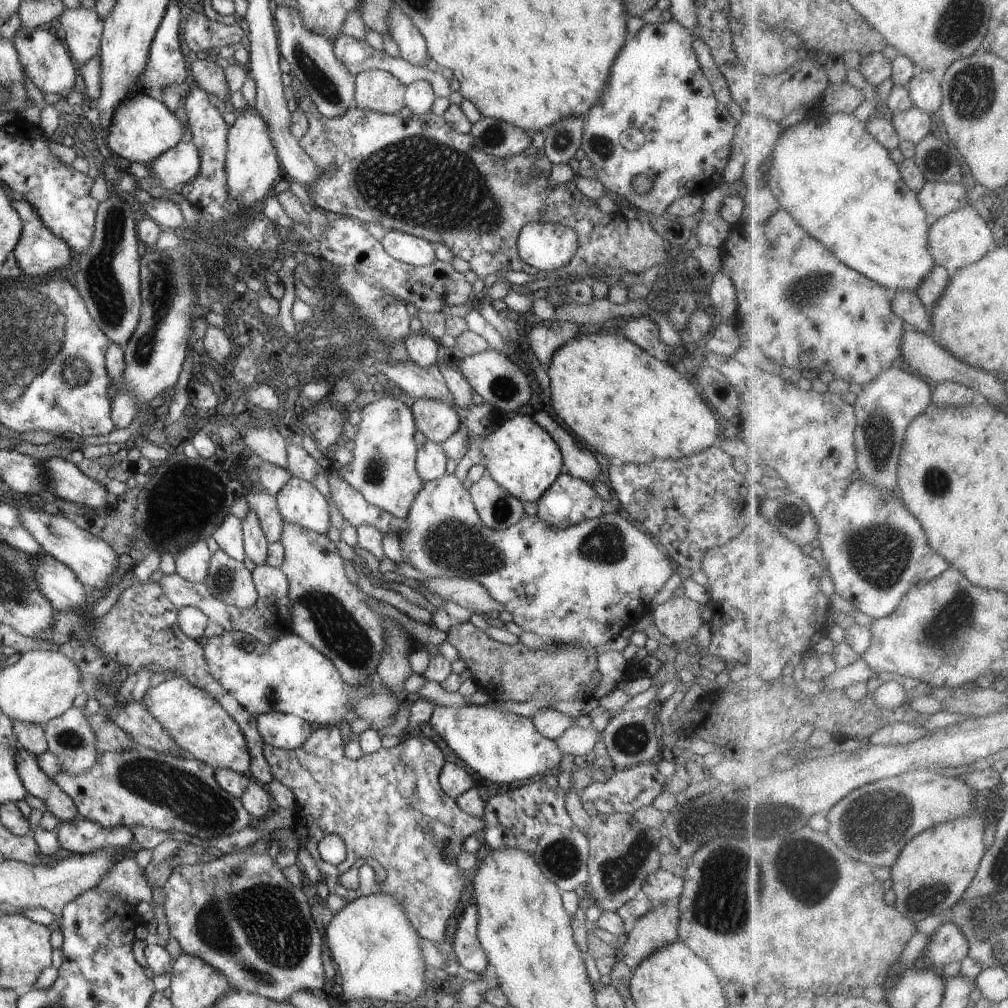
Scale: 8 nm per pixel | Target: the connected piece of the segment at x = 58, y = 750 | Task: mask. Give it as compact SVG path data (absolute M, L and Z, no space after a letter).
M71 707L43 726L48 751L56 754L62 772L80 776L96 766L96 738L81 708Z

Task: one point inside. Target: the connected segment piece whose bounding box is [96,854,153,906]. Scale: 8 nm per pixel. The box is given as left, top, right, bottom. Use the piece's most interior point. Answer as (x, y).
(126, 879)

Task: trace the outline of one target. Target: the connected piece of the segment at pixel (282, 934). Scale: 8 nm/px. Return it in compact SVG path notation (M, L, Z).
M248 850L247 852L233 852L230 854L224 854L220 856L218 860L208 863L198 863L192 866L183 864L175 868L170 874L170 878L166 882L164 888L164 914L170 927L170 936L174 937L180 944L184 954L190 954L190 956L198 956L202 958L204 962L208 962L208 965L212 968L216 968L218 972L224 974L224 978L228 978L230 982L230 991L232 992L250 992L252 994L258 994L266 1000L274 1000L274 1002L288 1002L288 998L296 992L302 990L308 992L327 993L330 985L326 983L324 964L322 961L322 952L326 951L325 939L322 938L322 934L318 931L315 921L312 918L312 912L310 912L310 902L308 902L308 896L304 893L303 888L296 888L283 873L283 869L272 860L267 852L256 852L255 850Z

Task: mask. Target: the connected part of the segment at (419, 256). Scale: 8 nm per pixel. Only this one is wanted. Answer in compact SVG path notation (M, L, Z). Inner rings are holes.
M387 230L381 240L384 251L400 263L430 266L436 260L436 244L396 230Z

